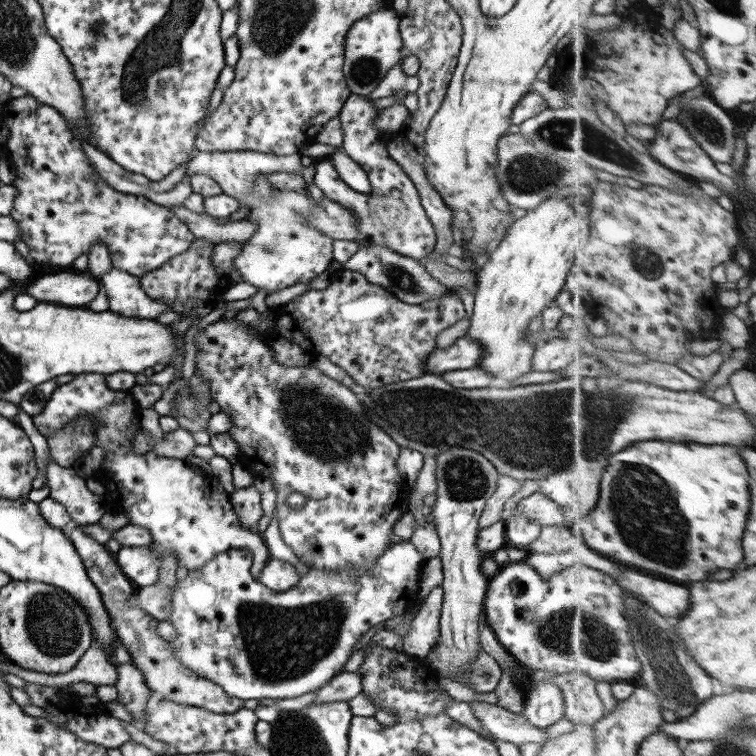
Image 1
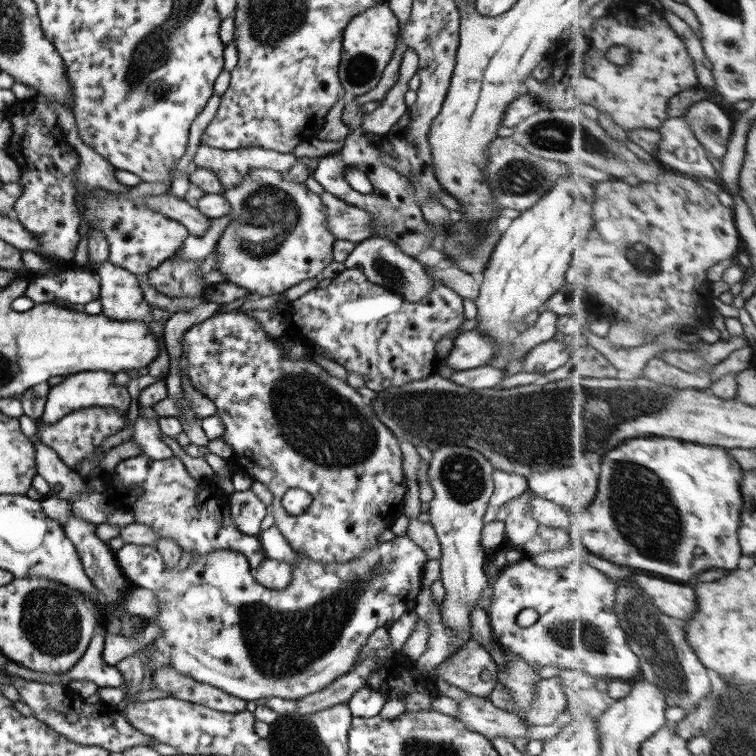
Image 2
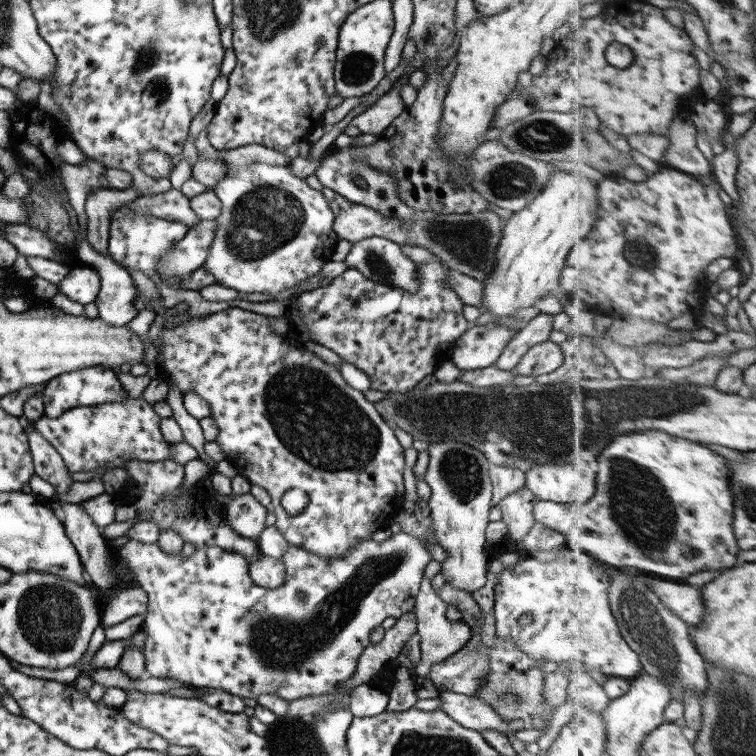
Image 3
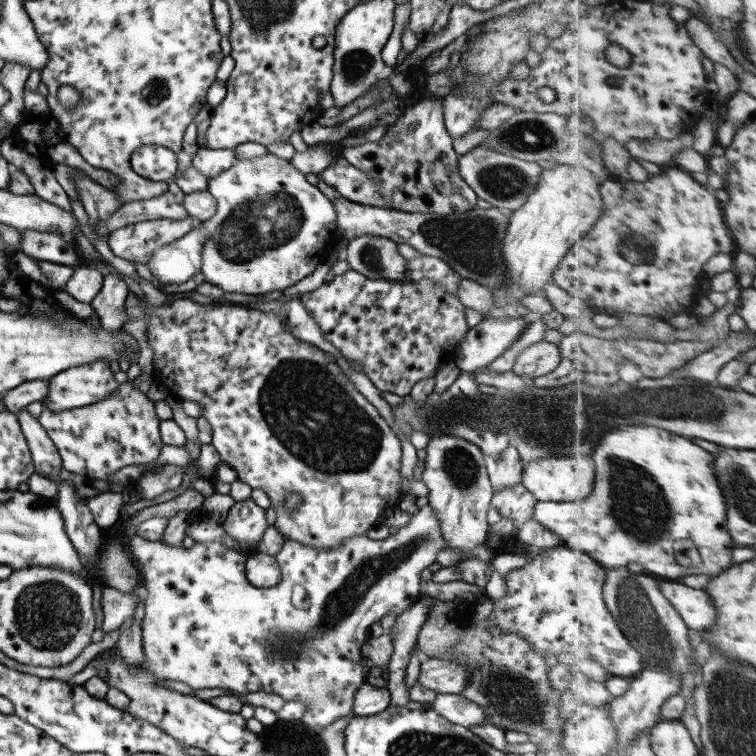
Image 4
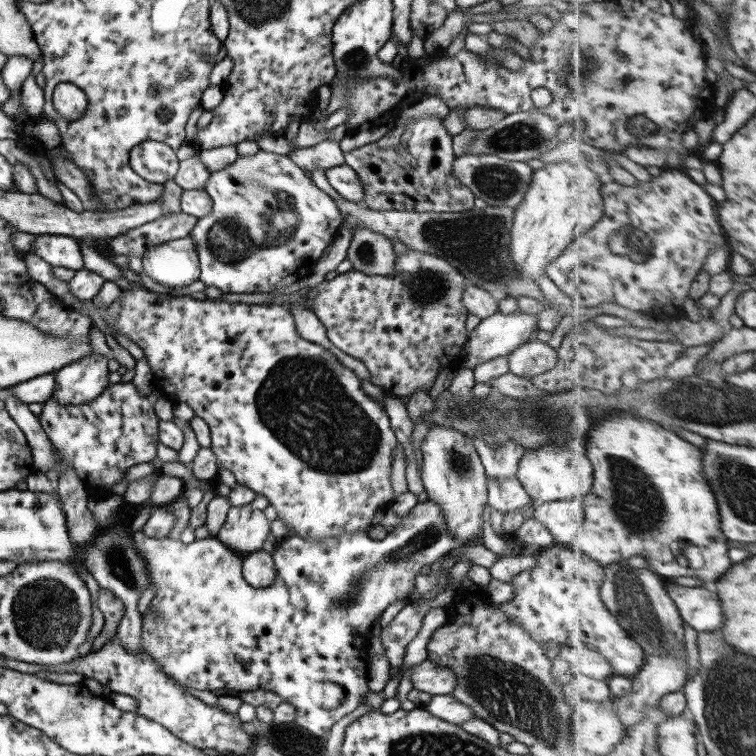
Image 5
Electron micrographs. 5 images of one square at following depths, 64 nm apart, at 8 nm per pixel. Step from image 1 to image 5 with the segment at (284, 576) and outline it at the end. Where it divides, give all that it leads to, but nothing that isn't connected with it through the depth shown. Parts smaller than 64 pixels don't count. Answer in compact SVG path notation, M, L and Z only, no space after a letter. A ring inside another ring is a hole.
M258 551L246 556L241 559L240 568L244 580L254 588L269 587L277 577L272 555L268 552Z

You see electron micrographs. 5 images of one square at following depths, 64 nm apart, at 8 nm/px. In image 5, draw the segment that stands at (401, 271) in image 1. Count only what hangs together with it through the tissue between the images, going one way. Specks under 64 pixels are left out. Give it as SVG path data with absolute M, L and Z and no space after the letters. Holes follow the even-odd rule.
M357 226L347 250L352 269L370 276L388 276L396 268L397 254L387 236Z

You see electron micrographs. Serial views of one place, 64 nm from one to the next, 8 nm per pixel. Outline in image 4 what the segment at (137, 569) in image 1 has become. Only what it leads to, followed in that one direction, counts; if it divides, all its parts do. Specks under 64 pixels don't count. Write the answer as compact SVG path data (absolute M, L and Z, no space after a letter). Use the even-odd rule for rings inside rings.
M430 504L422 508L417 508L416 515L410 516L410 523L404 528L400 528L395 534L389 535L385 540L370 540L367 535L352 536L346 540L342 547L334 549L316 549L308 545L300 544L294 540L286 539L282 551L276 556L278 565L282 573L281 581L270 588L256 588L248 584L245 573L245 563L241 553L224 547L222 543L196 543L192 548L186 550L182 546L172 547L161 541L148 541L134 535L129 541L132 559L136 561L139 571L142 572L142 591L146 594L145 608L146 614L141 625L141 639L143 642L143 653L145 654L145 666L156 678L168 680L180 680L188 684L193 689L200 688L222 688L222 690L232 690L236 694L248 694L249 692L273 692L278 694L285 701L300 701L305 704L307 711L301 718L302 722L322 735L323 727L330 724L338 717L352 715L354 693L359 686L366 682L366 674L362 664L362 647L370 639L370 629L372 625L382 621L386 615L396 616L408 611L408 608L420 596L420 574L430 565L436 562L440 552L446 550L448 545L442 539L440 523L434 515L434 509Z

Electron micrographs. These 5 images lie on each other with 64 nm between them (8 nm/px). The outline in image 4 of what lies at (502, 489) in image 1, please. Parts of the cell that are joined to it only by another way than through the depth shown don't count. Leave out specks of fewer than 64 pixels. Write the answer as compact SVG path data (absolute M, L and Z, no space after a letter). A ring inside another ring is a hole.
M509 446L503 451L500 458L493 458L488 454L484 456L493 491L521 484L523 464L515 447Z

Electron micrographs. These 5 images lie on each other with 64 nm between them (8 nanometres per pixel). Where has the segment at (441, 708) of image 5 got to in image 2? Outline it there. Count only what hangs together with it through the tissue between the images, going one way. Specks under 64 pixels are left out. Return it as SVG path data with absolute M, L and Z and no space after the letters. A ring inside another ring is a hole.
M466 697L457 700L459 716L466 728L479 732L482 736L492 740L503 736L508 740L525 738L530 724L516 713L497 708L490 701L490 697Z

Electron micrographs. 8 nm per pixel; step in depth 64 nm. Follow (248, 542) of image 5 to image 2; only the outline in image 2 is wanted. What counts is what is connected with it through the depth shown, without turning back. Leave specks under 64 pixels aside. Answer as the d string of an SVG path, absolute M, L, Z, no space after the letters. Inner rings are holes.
M233 492L227 496L230 516L240 532L258 536L262 532L262 520L267 516L268 510L260 498L252 492Z

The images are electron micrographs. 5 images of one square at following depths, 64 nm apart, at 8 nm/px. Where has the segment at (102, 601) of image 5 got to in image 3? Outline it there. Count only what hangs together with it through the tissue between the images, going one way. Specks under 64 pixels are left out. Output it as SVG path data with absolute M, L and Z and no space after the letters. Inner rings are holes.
M140 586L118 588L108 594L107 606L101 613L101 626L112 627L136 615L148 613L149 598Z

